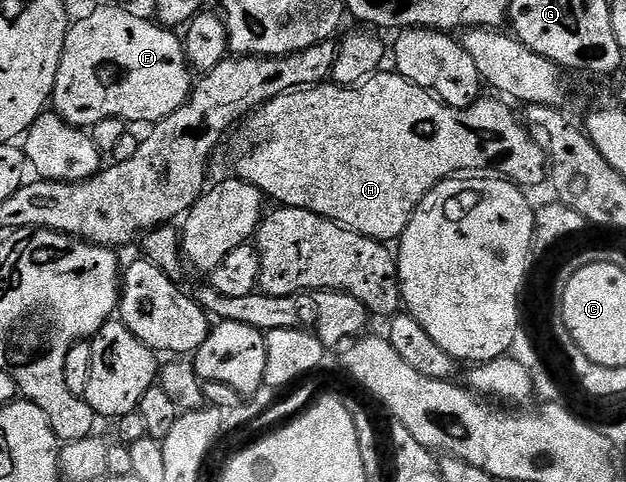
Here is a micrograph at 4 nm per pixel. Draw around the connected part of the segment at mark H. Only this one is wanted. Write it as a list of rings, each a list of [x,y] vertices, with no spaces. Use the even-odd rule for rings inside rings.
[[[379,73],[372,75],[365,83],[359,83],[355,88],[339,87],[333,82],[326,81],[321,85],[303,87],[301,91],[289,91],[272,101],[268,101],[263,107],[258,108],[253,118],[245,124],[245,126],[247,125],[246,139],[250,144],[235,157],[233,174],[237,178],[259,187],[267,200],[275,199],[275,204],[311,211],[321,215],[324,219],[331,219],[333,223],[341,223],[343,227],[348,228],[350,231],[367,235],[368,238],[379,241],[397,240],[402,236],[408,221],[412,217],[412,213],[420,205],[420,201],[424,196],[437,183],[442,183],[444,180],[457,176],[459,173],[482,173],[485,172],[482,171],[485,167],[491,167],[494,170],[491,172],[517,183],[523,189],[538,187],[542,182],[544,184],[547,182],[548,160],[546,152],[534,140],[533,135],[526,130],[525,122],[519,116],[518,119],[514,116],[513,109],[515,110],[515,108],[509,102],[503,101],[498,97],[493,97],[494,99],[482,97],[472,106],[457,111],[456,108],[449,107],[447,103],[443,103],[438,96],[431,95],[430,92],[423,89],[420,85],[408,81],[403,75],[397,73],[389,74]]]

